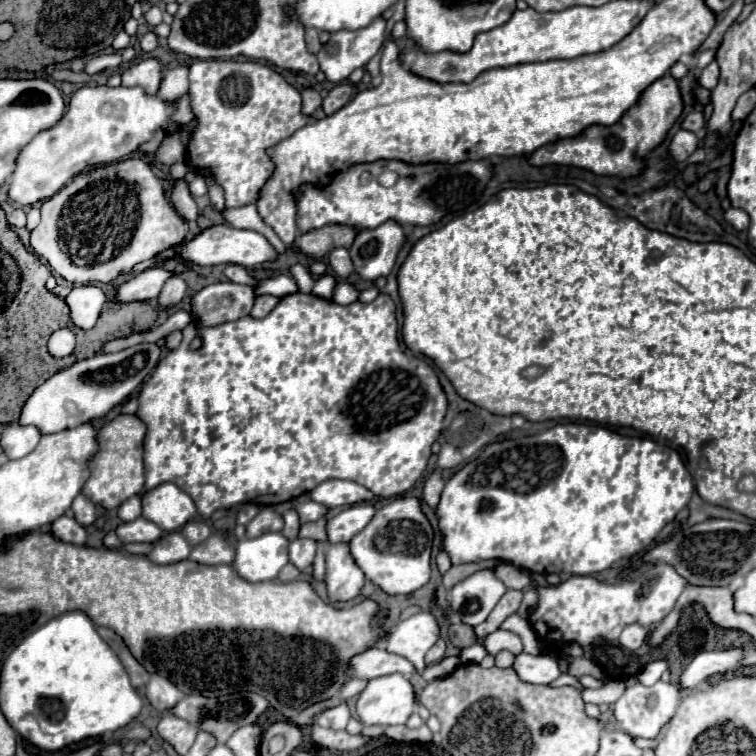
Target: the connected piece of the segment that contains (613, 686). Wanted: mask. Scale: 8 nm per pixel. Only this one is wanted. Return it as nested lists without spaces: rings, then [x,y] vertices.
[[[613,680],[613,682],[609,682],[607,686],[597,688],[597,690],[585,688],[581,694],[583,694],[583,700],[585,700],[585,702],[593,702],[593,704],[613,704],[613,702],[619,700],[619,696],[621,696],[623,692],[625,692],[625,682]]]

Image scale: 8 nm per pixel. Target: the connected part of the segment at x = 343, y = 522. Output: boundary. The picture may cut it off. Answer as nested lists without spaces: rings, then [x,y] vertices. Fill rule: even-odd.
[[[369,502],[353,504],[353,506],[349,506],[347,510],[339,512],[337,516],[333,516],[333,518],[327,522],[329,542],[331,542],[331,544],[349,542],[351,536],[359,534],[359,532],[371,522],[371,516],[373,516],[373,514],[375,514],[375,506],[369,504]]]

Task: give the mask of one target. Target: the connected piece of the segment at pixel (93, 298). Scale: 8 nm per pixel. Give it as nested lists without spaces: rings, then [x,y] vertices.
[[[77,286],[65,298],[71,308],[71,320],[77,328],[93,328],[103,304],[107,302],[105,292],[99,286]]]

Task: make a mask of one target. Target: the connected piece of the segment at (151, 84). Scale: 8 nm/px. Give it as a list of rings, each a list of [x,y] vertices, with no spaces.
[[[145,58],[121,72],[121,86],[139,86],[147,94],[157,94],[163,78],[163,66],[155,58]]]

